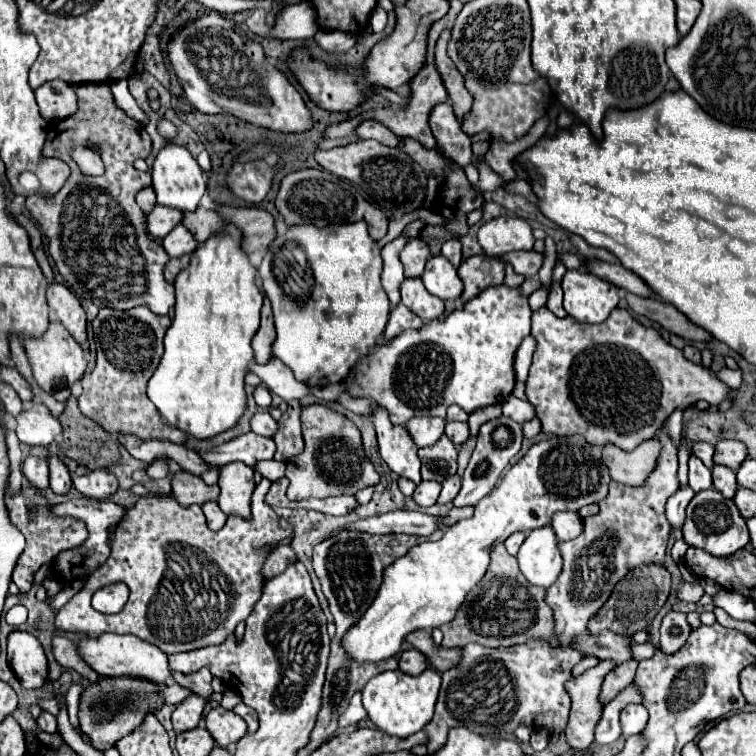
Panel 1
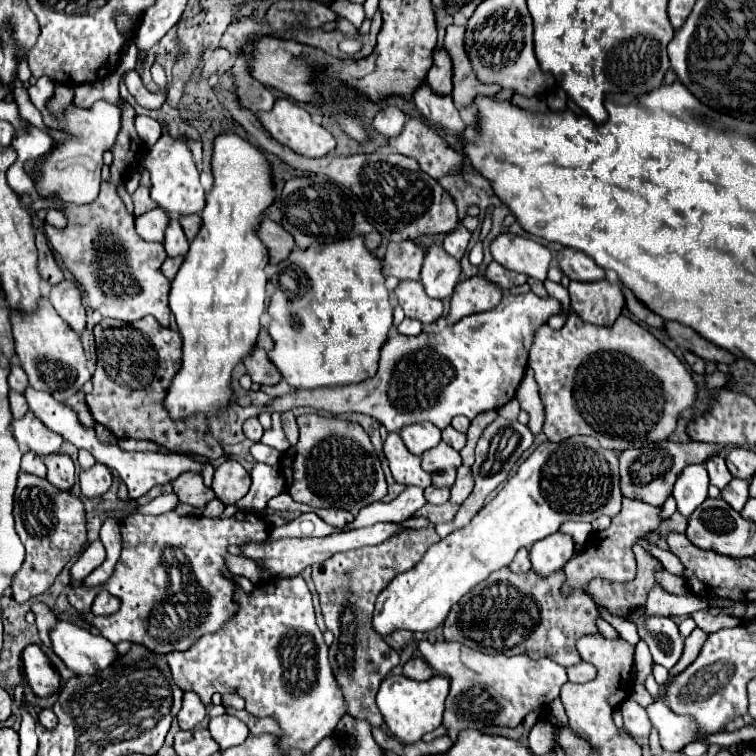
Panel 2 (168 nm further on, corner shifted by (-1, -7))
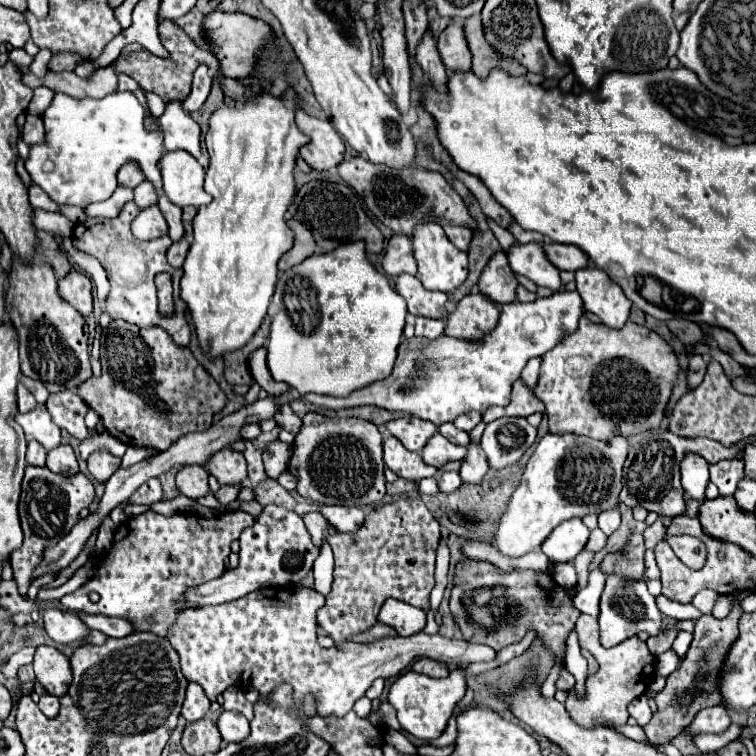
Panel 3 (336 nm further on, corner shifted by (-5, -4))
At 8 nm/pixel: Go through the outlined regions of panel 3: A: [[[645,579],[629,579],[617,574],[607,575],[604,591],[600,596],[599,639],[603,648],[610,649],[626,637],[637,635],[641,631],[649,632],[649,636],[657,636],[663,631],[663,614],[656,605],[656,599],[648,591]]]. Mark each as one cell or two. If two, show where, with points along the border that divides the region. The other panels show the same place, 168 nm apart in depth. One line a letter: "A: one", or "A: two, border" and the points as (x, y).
A: one

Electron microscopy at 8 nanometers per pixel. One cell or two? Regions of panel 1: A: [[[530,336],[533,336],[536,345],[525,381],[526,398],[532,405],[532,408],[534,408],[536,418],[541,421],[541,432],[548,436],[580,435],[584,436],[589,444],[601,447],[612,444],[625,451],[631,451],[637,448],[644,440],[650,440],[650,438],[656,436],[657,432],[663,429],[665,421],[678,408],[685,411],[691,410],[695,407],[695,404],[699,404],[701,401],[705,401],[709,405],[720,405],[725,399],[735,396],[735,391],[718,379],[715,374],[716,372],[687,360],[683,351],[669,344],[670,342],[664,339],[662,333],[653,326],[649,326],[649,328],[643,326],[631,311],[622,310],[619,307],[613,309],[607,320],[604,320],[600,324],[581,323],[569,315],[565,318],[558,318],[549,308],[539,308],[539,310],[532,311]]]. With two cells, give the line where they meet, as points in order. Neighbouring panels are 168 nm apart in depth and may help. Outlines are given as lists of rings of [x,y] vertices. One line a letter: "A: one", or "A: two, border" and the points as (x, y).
A: one

